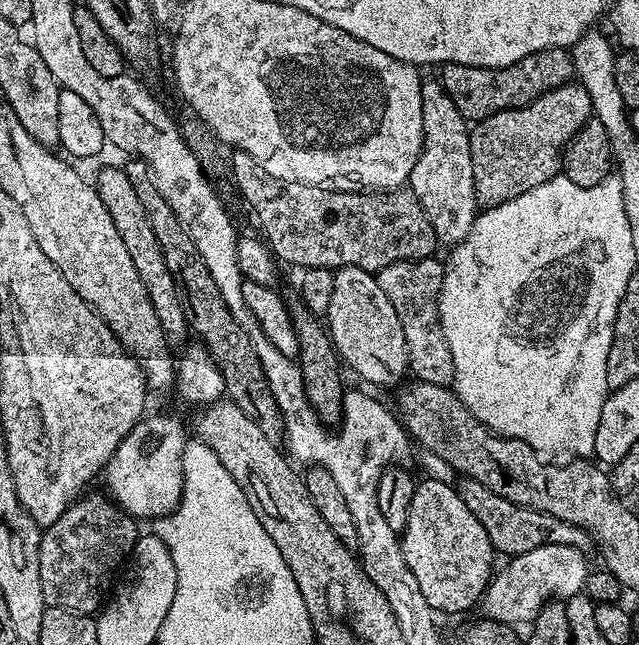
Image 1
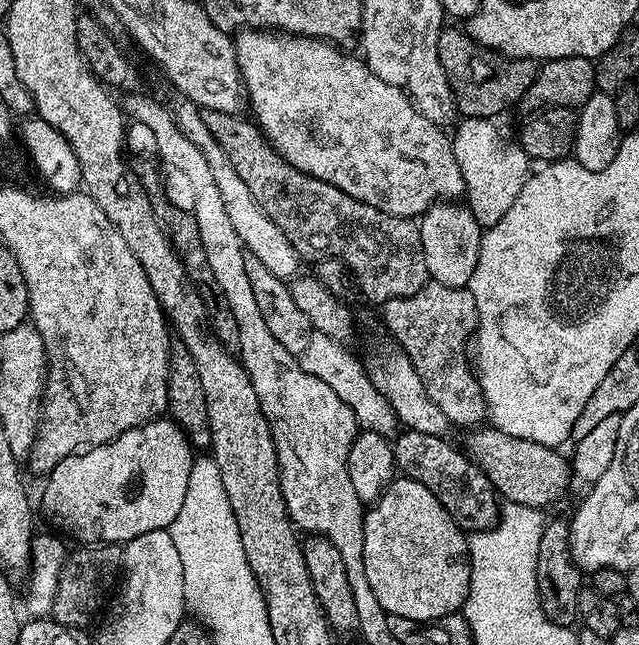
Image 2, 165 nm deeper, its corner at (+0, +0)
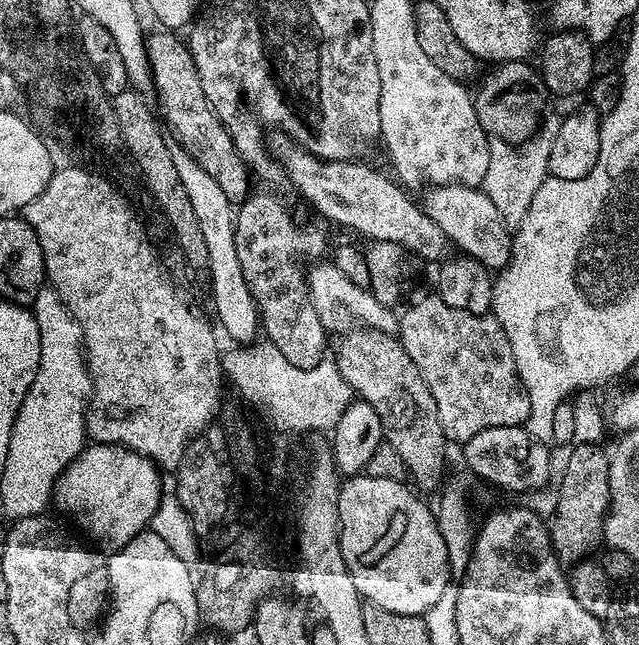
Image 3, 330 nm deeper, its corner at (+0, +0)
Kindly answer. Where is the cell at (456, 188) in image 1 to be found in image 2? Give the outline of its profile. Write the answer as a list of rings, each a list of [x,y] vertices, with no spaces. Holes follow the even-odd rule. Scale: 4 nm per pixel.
[[[437,202],[419,217],[422,250],[426,254],[426,270],[435,283],[451,288],[468,288],[478,266],[482,229],[474,214],[460,202]]]

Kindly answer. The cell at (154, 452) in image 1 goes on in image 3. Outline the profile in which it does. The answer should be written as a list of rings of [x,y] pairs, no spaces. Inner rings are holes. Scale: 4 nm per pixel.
[[[89,443],[84,451],[79,452],[70,462],[70,466],[56,480],[54,504],[57,504],[82,531],[98,542],[106,552],[113,552],[128,545],[130,541],[151,525],[152,516],[158,510],[162,499],[160,492],[161,469],[148,457],[131,452],[118,444]]]

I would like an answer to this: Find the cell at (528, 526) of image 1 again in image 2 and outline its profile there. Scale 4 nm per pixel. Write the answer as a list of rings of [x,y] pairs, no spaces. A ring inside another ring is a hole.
[[[401,431],[392,445],[396,467],[403,475],[422,482],[422,486],[426,486],[426,490],[430,490],[430,494],[434,494],[434,498],[442,502],[442,506],[459,528],[469,533],[484,532],[500,518],[502,504],[497,490],[485,478],[483,470],[461,449],[460,453],[450,441],[451,439],[434,434]]]

